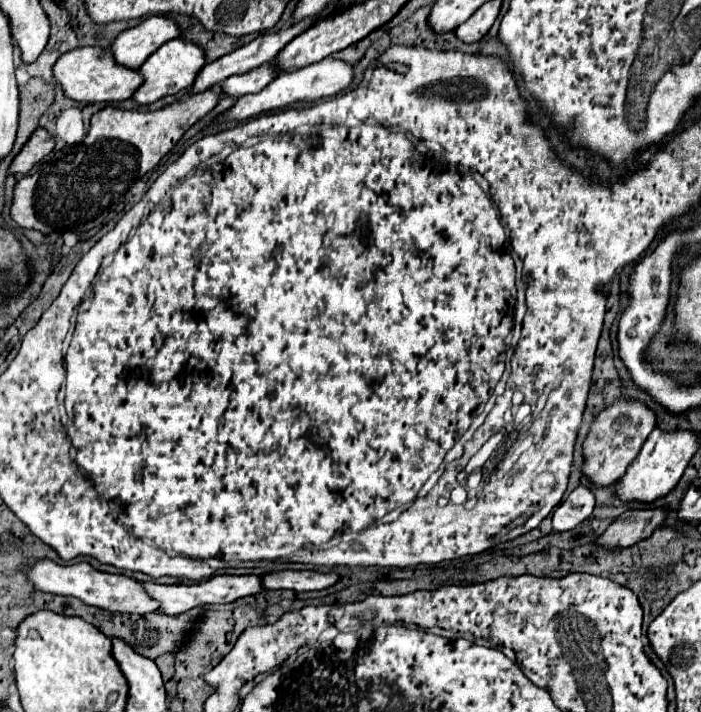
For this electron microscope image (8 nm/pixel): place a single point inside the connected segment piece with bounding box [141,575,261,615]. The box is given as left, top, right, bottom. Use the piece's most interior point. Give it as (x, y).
(174, 599)

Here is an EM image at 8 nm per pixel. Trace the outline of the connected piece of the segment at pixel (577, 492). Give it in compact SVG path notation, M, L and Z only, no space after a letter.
M579 485L569 493L569 497L555 509L553 513L553 529L555 531L569 531L577 527L583 519L593 513L595 495L589 487Z

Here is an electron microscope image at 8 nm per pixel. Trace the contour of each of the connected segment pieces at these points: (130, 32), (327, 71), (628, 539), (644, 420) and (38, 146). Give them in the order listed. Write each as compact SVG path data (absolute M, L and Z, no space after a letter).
M147 17L143 23L121 31L111 45L111 51L119 65L137 69L155 49L175 37L179 37L175 21L169 17Z
M329 55L323 61L313 63L309 67L303 67L303 69L297 69L297 71L283 71L283 73L279 73L261 93L245 95L241 99L237 99L237 103L231 109L223 111L215 119L215 123L247 121L247 119L257 117L261 113L267 113L267 111L273 111L273 109L283 109L283 107L289 107L289 105L299 103L299 101L313 103L313 101L319 101L323 97L337 95L337 93L341 93L343 89L347 89L353 83L353 75L355 75L355 67L351 63L341 61L341 59L333 59L332 55Z
M629 509L617 517L607 531L597 539L605 547L631 547L641 539L647 539L657 525L665 521L669 509Z
M619 399L611 407L607 407L595 423L589 429L587 441L583 443L585 453L585 465L583 473L599 487L613 485L621 475L625 475L625 469L633 463L637 453L641 451L641 445L645 443L645 437L657 427L657 413L649 409L643 401L637 399Z
M37 127L33 131L33 135L29 137L29 141L19 151L19 155L9 165L9 173L23 173L23 175L27 175L35 163L39 163L45 155L51 153L53 147L55 147L53 137L43 127Z

